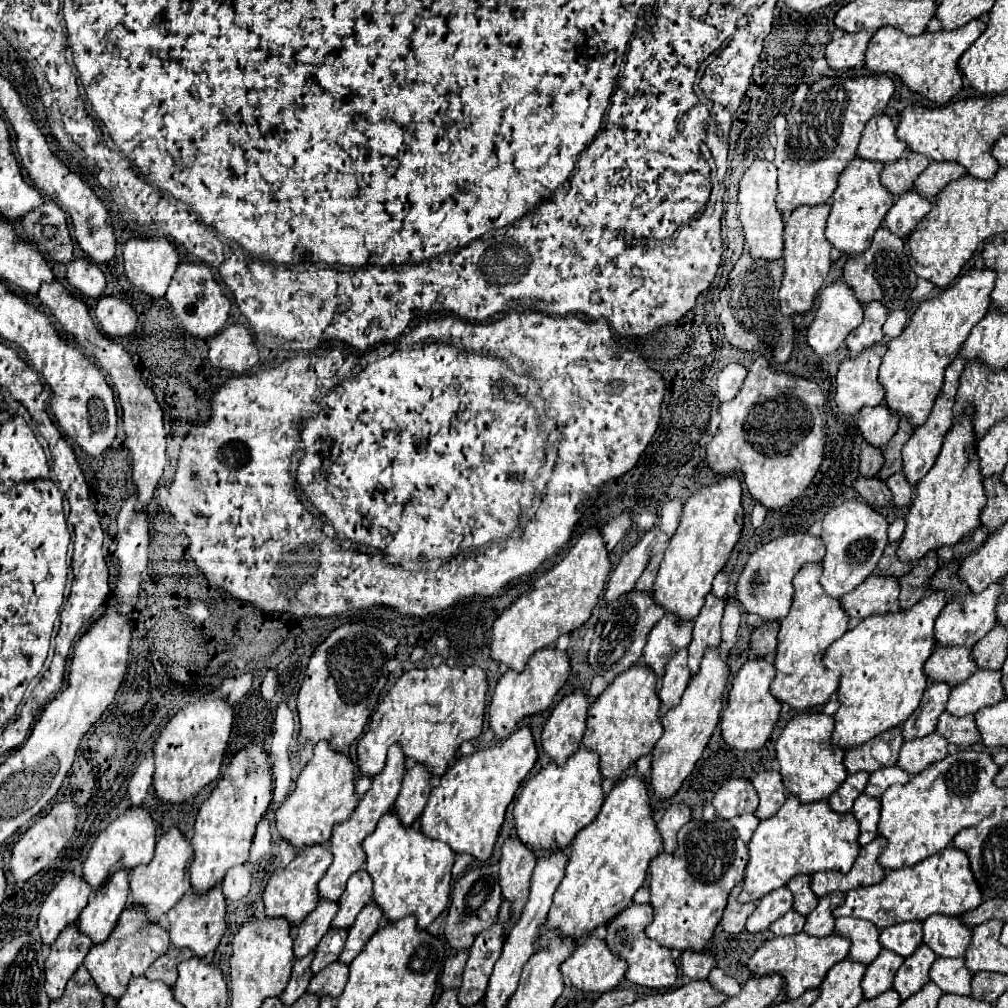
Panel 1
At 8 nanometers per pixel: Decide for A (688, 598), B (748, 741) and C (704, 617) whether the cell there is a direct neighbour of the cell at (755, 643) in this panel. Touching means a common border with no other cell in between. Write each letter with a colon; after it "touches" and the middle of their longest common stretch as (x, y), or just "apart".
A: apart
B: touches (763, 657)
C: apart

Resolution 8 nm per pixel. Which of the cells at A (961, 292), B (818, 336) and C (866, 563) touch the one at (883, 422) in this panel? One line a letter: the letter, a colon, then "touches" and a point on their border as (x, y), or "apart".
A: touches (890, 410)
B: apart
C: apart

